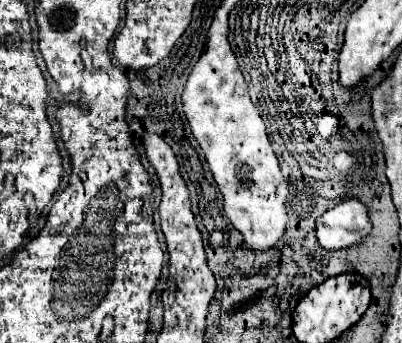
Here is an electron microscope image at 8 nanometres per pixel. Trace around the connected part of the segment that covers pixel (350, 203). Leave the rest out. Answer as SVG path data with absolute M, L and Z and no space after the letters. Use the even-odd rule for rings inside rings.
M346 200L324 212L316 220L318 244L326 250L342 250L354 246L370 232L368 208L358 200Z

